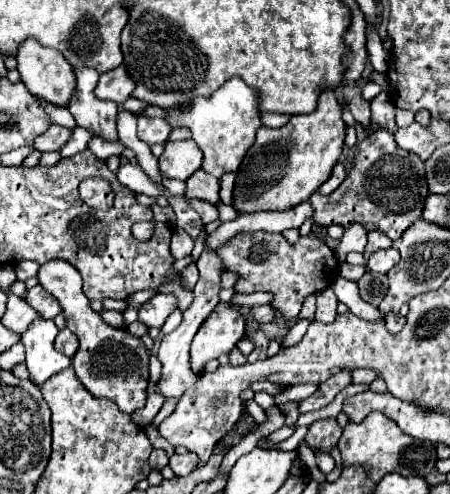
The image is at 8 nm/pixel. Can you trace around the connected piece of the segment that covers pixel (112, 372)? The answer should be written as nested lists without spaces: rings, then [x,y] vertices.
[[[56,259],[54,263],[44,263],[38,271],[38,281],[46,291],[50,291],[60,301],[66,317],[66,327],[74,331],[74,335],[80,341],[80,347],[72,357],[80,383],[94,397],[112,399],[118,405],[118,409],[126,411],[128,415],[144,407],[146,385],[148,385],[148,359],[150,359],[144,343],[138,337],[130,335],[126,329],[116,329],[102,321],[100,313],[96,313],[90,307],[90,301],[82,291],[82,277],[78,269],[72,267],[70,263],[62,259]]]

